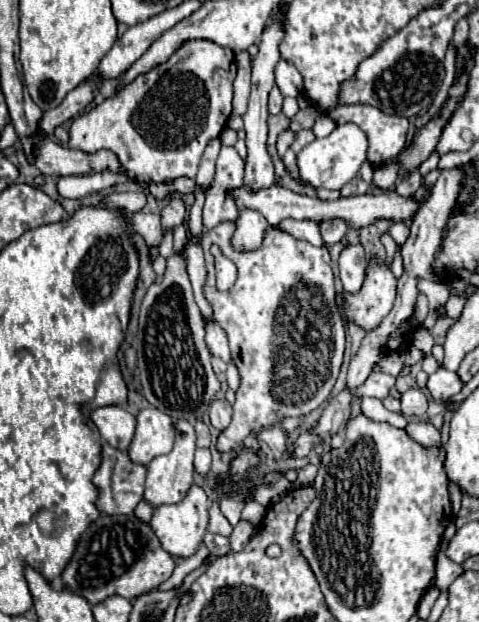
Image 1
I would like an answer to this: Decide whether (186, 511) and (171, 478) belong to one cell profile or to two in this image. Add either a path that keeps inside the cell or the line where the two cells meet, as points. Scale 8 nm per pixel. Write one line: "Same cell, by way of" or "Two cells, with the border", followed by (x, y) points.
Two cells, with the border (154, 508), (181, 503), (190, 487), (194, 484)

